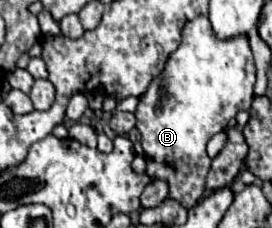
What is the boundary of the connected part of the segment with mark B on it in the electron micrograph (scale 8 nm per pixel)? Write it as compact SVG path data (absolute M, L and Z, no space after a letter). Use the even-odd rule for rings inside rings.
M199 16L187 22L181 36L183 40L179 48L169 56L165 64L165 74L155 78L147 94L139 98L135 116L137 116L137 130L141 132L141 146L151 160L151 164L147 164L147 174L151 178L167 180L169 196L179 200L185 208L191 208L205 192L205 176L211 164L211 158L207 156L207 150L205 150L207 142L217 132L225 130L227 122L233 116L237 116L237 112L251 110L253 86L255 86L255 60L253 60L253 52L251 52L247 36L219 40L213 34L213 28L207 16ZM167 166L173 170L171 178L167 178Z

